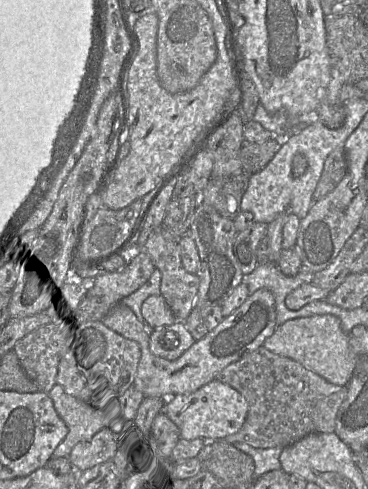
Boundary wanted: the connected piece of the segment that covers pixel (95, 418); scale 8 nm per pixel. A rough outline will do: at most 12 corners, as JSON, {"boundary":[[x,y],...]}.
{"boundary":[[48,392],[68,433],[52,458],[69,457],[113,419],[111,405]]}

